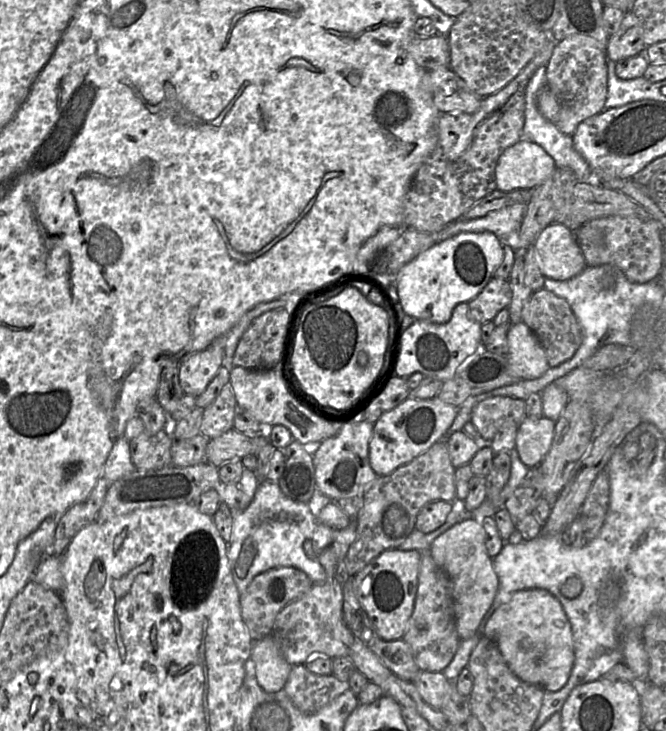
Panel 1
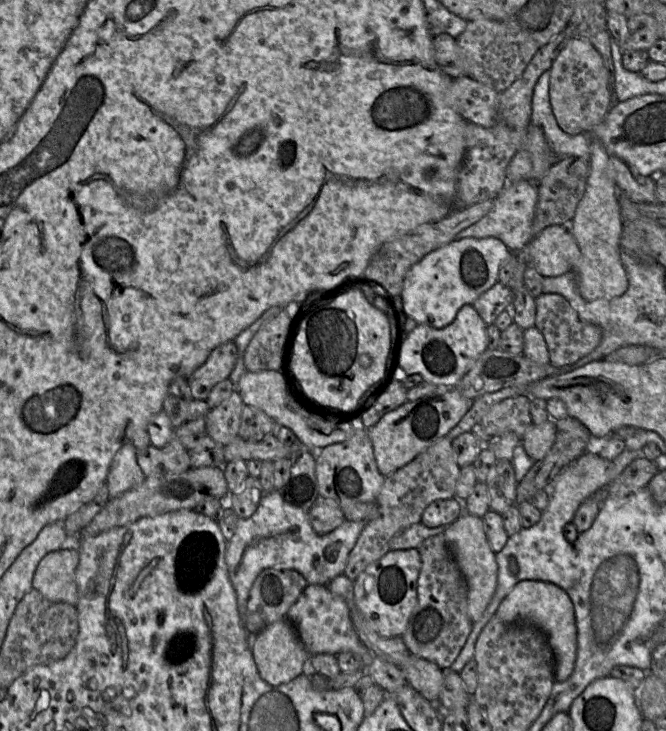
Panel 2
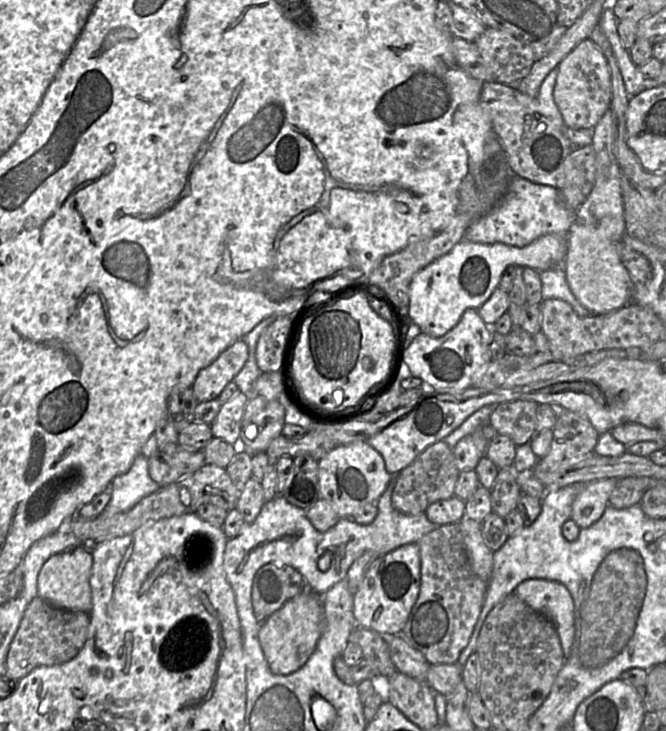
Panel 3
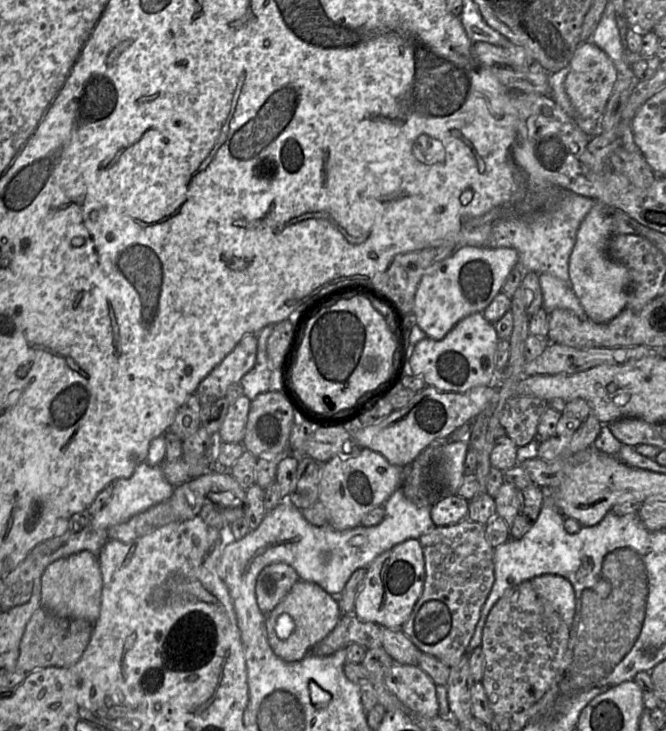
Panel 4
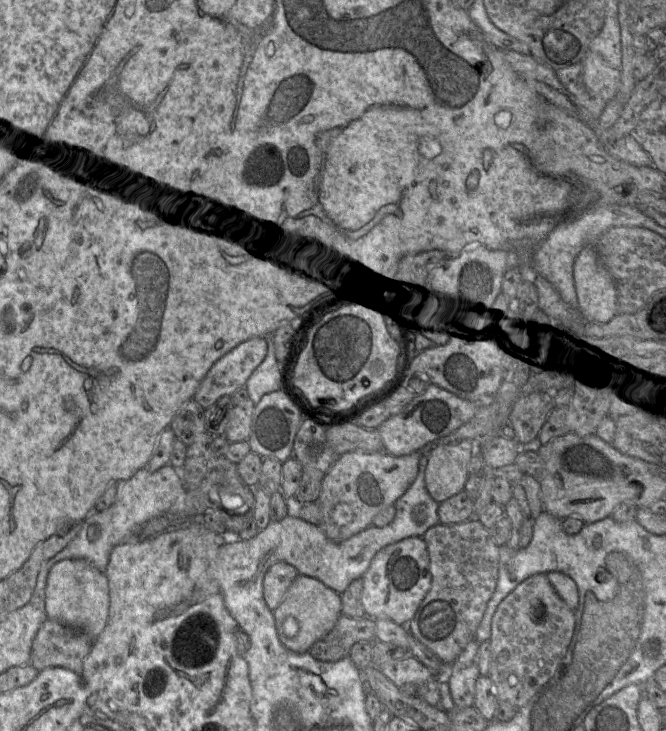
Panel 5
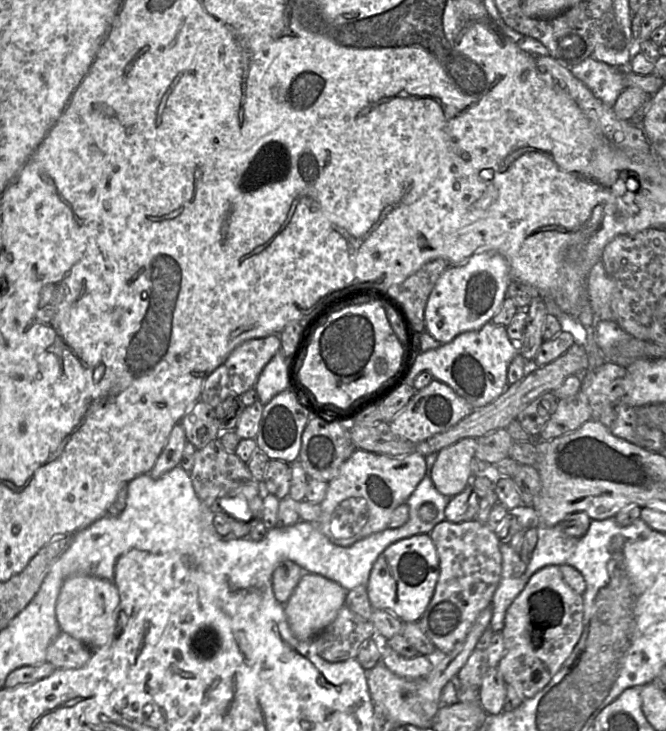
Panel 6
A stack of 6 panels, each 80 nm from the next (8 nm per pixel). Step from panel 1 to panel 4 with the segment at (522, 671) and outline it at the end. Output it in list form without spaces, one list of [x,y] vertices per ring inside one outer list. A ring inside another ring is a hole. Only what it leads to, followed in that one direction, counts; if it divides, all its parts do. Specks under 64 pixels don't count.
[[[544,574],[532,578],[530,582],[537,595],[548,601],[571,629],[576,602],[569,580],[559,575]]]

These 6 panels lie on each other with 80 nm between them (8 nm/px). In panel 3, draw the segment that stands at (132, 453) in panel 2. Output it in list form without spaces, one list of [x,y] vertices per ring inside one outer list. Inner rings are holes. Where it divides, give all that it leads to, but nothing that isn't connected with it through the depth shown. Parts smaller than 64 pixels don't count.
[[[139,454],[125,474],[112,480],[111,488],[111,499],[102,512],[107,515],[131,509],[143,498],[157,491],[160,485],[149,475],[148,459]]]

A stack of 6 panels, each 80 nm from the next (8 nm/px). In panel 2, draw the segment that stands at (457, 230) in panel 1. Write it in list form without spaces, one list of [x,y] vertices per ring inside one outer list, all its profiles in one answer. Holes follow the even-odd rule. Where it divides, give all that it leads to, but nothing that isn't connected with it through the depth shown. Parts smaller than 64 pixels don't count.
[[[527,180],[507,182],[502,191],[494,199],[493,208],[474,224],[460,231],[455,240],[467,237],[494,237],[502,241],[511,251],[524,249],[534,238],[532,236],[532,221],[538,199],[536,183]]]

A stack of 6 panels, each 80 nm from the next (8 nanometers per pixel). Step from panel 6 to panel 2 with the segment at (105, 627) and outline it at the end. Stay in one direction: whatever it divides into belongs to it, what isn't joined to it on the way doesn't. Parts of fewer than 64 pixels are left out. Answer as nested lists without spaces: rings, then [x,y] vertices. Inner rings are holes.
[[[68,547],[48,553],[35,570],[33,588],[50,601],[76,606],[79,599],[75,580],[78,563],[77,548]]]

